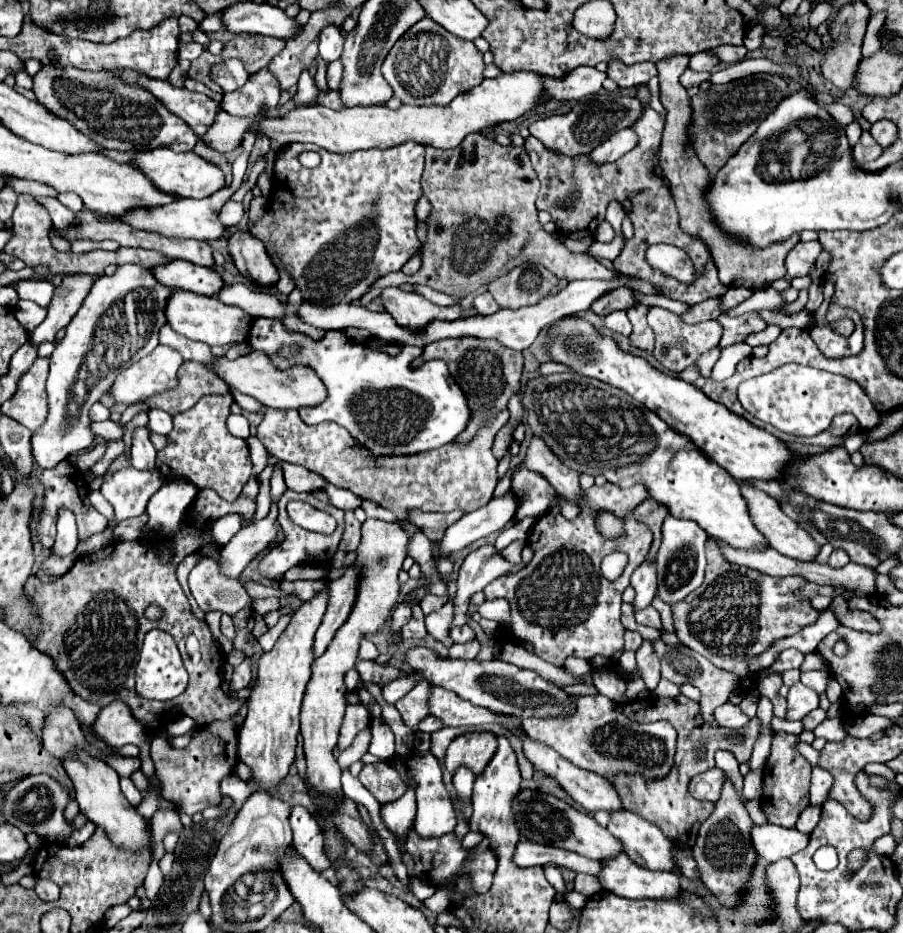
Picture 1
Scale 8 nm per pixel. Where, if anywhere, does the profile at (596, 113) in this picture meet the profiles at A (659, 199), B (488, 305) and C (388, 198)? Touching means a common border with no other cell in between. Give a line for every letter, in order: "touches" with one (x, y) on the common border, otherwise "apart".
A: touches (554, 150)
B: apart
C: apart

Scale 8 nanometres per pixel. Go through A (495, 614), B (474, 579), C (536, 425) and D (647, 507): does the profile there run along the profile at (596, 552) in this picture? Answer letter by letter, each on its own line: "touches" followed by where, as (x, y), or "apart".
A: touches (508, 609)
B: touches (497, 578)
C: touches (630, 486)
D: touches (644, 524)

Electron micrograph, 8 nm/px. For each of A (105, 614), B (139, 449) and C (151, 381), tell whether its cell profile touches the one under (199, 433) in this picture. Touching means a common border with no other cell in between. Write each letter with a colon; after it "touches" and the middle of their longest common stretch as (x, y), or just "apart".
A: touches (218, 494)
B: touches (156, 458)
C: apart

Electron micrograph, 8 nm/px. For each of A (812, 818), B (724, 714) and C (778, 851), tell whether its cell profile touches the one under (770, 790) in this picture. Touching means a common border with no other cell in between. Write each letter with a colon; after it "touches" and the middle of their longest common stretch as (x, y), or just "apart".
A: touches (799, 815)
B: apart
C: touches (781, 825)

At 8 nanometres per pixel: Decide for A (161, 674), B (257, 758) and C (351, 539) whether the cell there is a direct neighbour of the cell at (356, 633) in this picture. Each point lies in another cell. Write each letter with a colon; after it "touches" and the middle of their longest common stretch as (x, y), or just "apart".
A: apart
B: touches (303, 696)
C: touches (360, 537)

